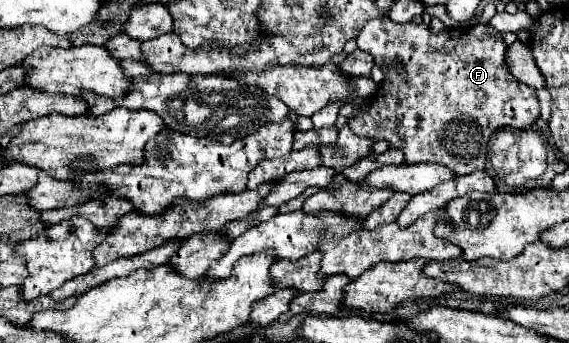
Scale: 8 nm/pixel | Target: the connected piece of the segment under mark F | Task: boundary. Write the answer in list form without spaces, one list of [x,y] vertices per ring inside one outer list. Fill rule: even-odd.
[[[378,17],[378,19],[370,19],[360,35],[356,37],[356,43],[358,43],[358,49],[364,51],[364,53],[370,53],[374,57],[374,63],[378,67],[388,67],[388,73],[382,81],[382,85],[378,85],[378,91],[376,95],[370,99],[368,103],[368,109],[362,111],[360,115],[352,117],[348,121],[348,127],[358,135],[358,137],[368,137],[368,139],[374,139],[374,141],[388,141],[392,149],[402,149],[404,151],[404,163],[440,163],[444,167],[448,167],[454,175],[468,175],[472,171],[484,171],[484,163],[486,163],[486,147],[488,147],[488,141],[492,137],[494,131],[502,129],[502,127],[512,127],[512,129],[528,129],[538,117],[540,117],[540,107],[538,107],[538,99],[536,99],[536,89],[524,85],[524,83],[518,83],[512,73],[508,71],[506,63],[504,63],[504,53],[506,53],[506,43],[502,41],[500,33],[490,27],[490,25],[476,25],[476,27],[470,27],[470,29],[446,29],[442,33],[432,33],[426,25],[422,23],[404,23],[404,25],[398,25],[398,23],[390,23],[386,17]],[[402,63],[404,71],[402,73],[396,73],[394,67]]]

